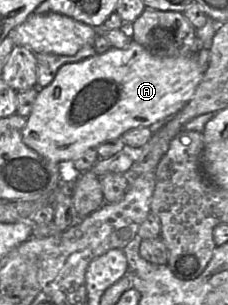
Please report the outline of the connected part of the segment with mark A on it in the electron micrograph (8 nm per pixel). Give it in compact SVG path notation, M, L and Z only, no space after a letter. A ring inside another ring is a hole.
M134 40L125 49L111 47L105 53L65 64L59 68L54 80L39 90L22 130L22 140L29 148L49 161L74 161L88 149L95 149L103 142L120 138L131 129L150 127L175 115L192 98L205 71L206 67L199 66L195 54L177 57L158 56ZM56 89L61 90L58 98L54 97Z

